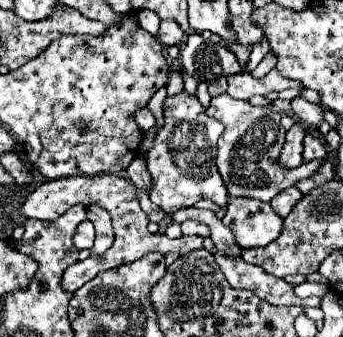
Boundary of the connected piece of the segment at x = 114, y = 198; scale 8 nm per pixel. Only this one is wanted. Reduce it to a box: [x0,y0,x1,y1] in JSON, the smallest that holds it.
[21,174,203,292]

